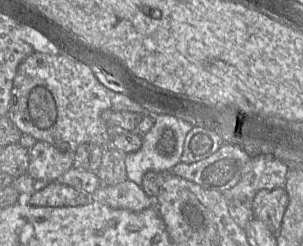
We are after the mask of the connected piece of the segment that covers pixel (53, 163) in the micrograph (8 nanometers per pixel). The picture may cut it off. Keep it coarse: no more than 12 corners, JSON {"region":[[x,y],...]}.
{"region":[[36,141],[27,174],[55,182],[73,167],[74,153]]}

